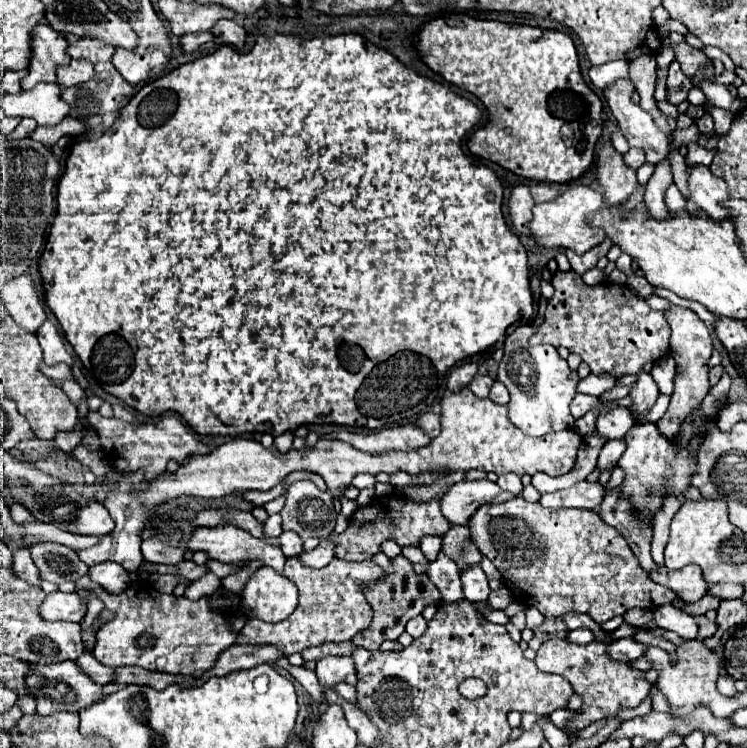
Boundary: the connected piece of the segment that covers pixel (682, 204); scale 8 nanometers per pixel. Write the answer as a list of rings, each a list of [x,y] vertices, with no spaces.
[[[674,183],[666,189],[664,199],[666,199],[666,207],[670,213],[684,213],[686,211],[686,199],[682,197],[682,193],[678,193],[678,187]]]

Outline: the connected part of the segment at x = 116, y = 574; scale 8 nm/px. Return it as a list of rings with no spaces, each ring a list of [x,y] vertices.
[[[114,561],[98,563],[96,567],[90,569],[90,575],[94,577],[94,581],[98,581],[98,585],[102,585],[104,589],[110,589],[110,593],[120,593],[132,581],[130,573],[124,571],[124,567]]]

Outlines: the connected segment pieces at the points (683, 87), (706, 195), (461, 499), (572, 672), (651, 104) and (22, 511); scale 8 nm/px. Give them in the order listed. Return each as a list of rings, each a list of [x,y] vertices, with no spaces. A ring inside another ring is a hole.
[[[672,61],[670,69],[668,69],[668,101],[670,103],[676,103],[676,91],[686,93],[692,87],[692,83],[690,81],[686,83],[686,79],[688,77],[682,73],[678,61]]]
[[[690,167],[690,191],[688,211],[704,211],[712,221],[730,219],[730,209],[722,203],[730,199],[728,185],[720,177],[714,177],[708,167]]]
[[[460,481],[452,485],[440,497],[440,511],[450,525],[466,525],[474,509],[482,503],[498,503],[514,497],[508,491],[502,491],[496,483],[482,481]]]
[[[550,639],[540,645],[534,661],[540,671],[558,673],[558,675],[566,677],[574,685],[574,691],[578,695],[582,695],[582,699],[584,699],[580,713],[576,715],[576,719],[572,719],[568,723],[568,727],[566,727],[568,731],[584,729],[590,723],[616,713],[618,709],[638,707],[648,697],[650,683],[644,679],[644,673],[630,669],[626,663],[612,661],[608,657],[606,645],[602,641],[592,641],[588,645],[574,645],[574,643],[568,643],[566,639]]]
[[[650,55],[638,57],[630,63],[630,79],[636,85],[636,91],[640,93],[640,103],[642,107],[654,115],[654,119],[658,121],[658,125],[662,125],[662,129],[666,129],[670,133],[672,139],[672,131],[668,129],[666,117],[658,111],[656,101],[654,101],[654,85],[656,85],[656,59]]]
[[[14,505],[14,507],[10,507],[10,513],[12,513],[12,519],[14,519],[16,523],[26,523],[26,521],[32,521],[32,519],[34,519],[32,513],[30,513],[24,505]]]

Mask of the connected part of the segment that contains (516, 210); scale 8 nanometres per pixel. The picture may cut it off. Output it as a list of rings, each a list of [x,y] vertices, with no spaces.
[[[518,185],[514,187],[512,195],[510,195],[510,219],[512,225],[518,233],[532,237],[530,233],[530,219],[532,219],[532,209],[534,209],[534,199],[530,195],[530,187],[528,185]]]

